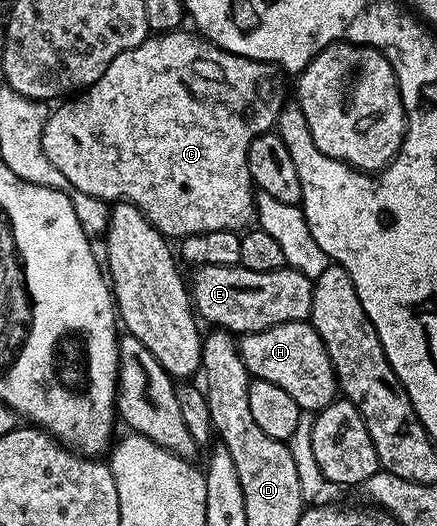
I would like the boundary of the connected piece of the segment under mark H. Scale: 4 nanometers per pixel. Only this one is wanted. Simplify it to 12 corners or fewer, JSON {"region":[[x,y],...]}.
{"region":[[310,322],[240,335],[248,377],[281,386],[304,413],[339,392]]}

